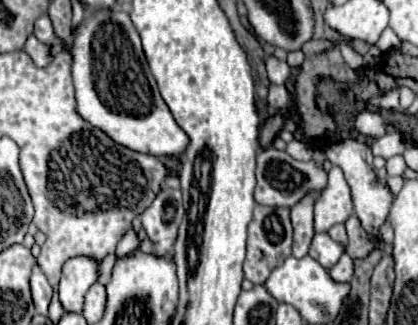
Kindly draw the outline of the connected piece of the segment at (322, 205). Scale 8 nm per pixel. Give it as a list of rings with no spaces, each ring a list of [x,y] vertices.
[[[339,167],[329,171],[329,183],[315,201],[315,231],[327,233],[335,223],[345,223],[353,215],[351,191]]]

